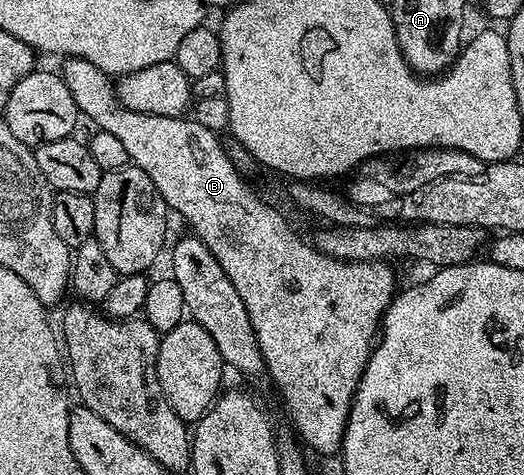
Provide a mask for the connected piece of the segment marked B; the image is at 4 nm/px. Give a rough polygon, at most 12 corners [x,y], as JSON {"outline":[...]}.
{"outline":[[73,102],[237,286],[298,439],[342,449],[397,292],[247,185],[206,123]]}

